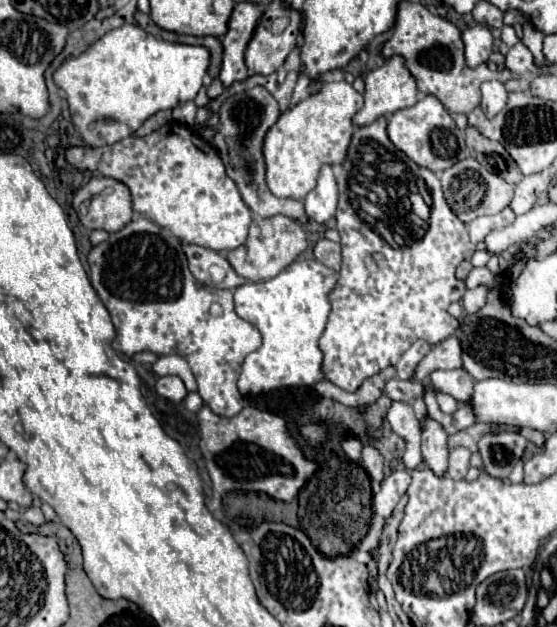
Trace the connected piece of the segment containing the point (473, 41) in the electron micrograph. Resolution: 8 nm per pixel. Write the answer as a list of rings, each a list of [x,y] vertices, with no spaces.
[[[474,25],[462,33],[464,47],[466,47],[466,63],[468,67],[478,67],[480,63],[488,61],[492,53],[494,37],[486,25]]]

